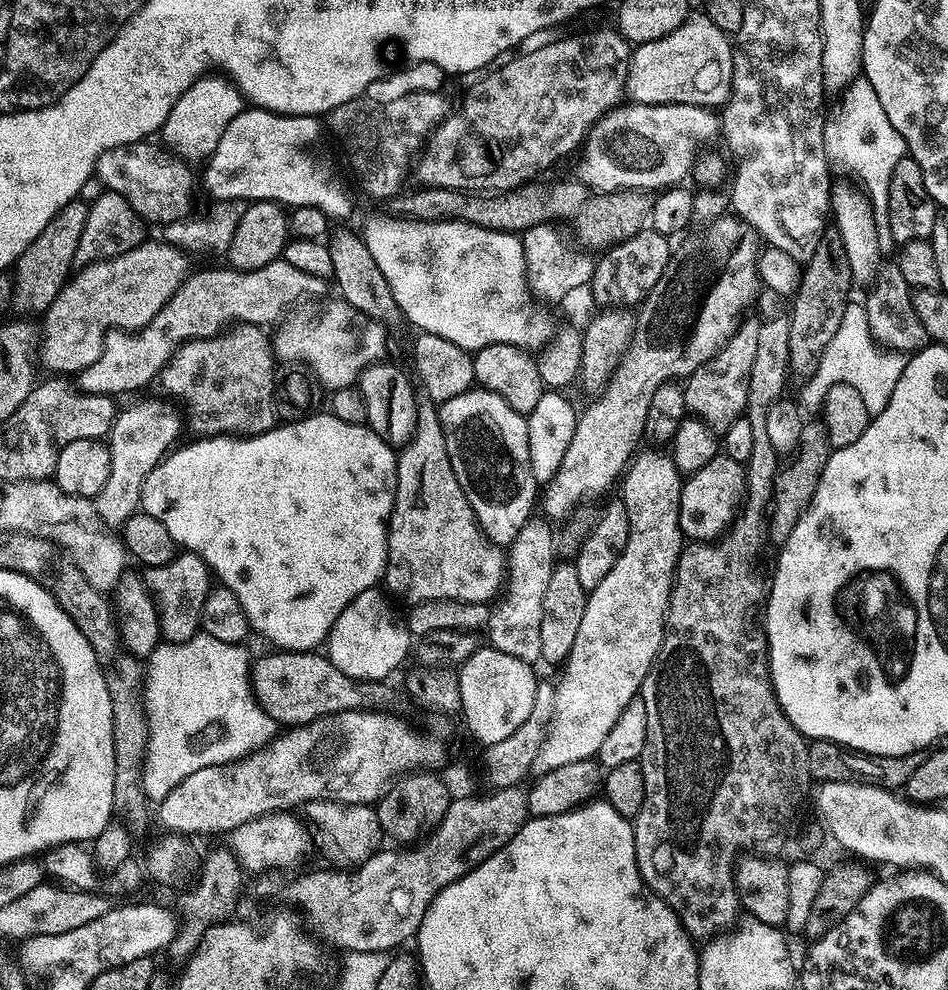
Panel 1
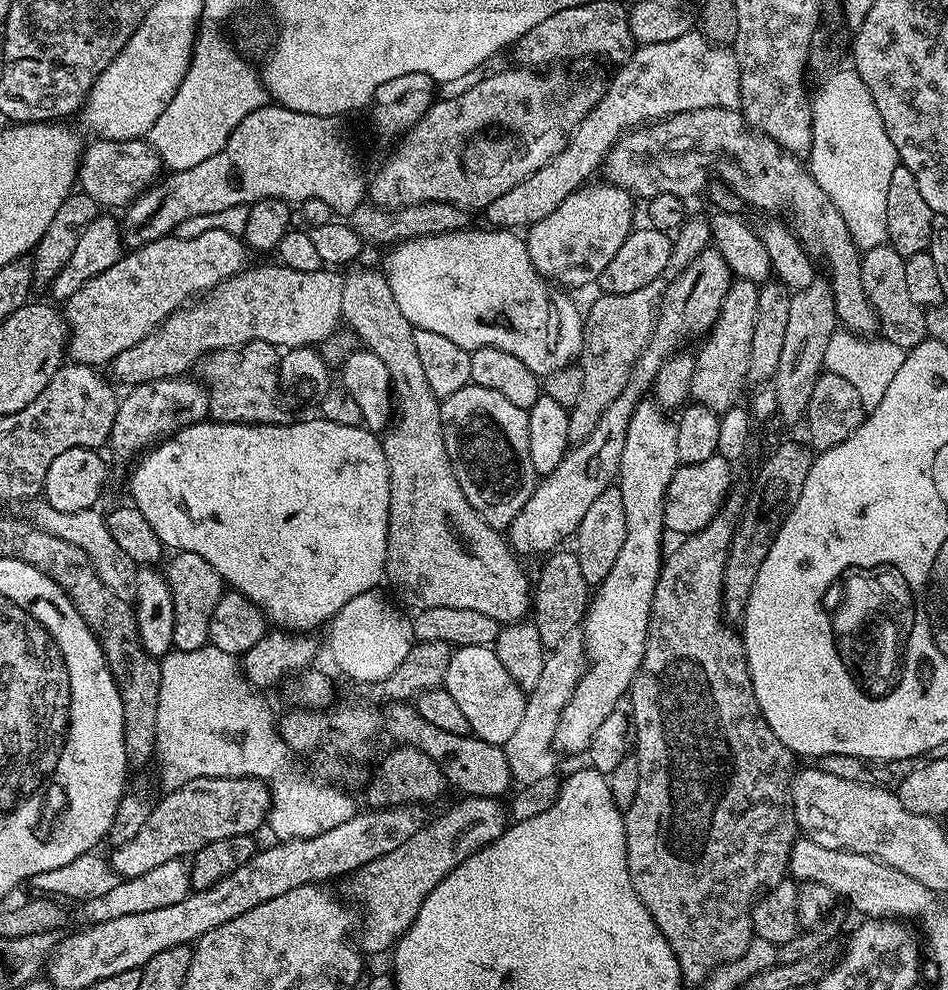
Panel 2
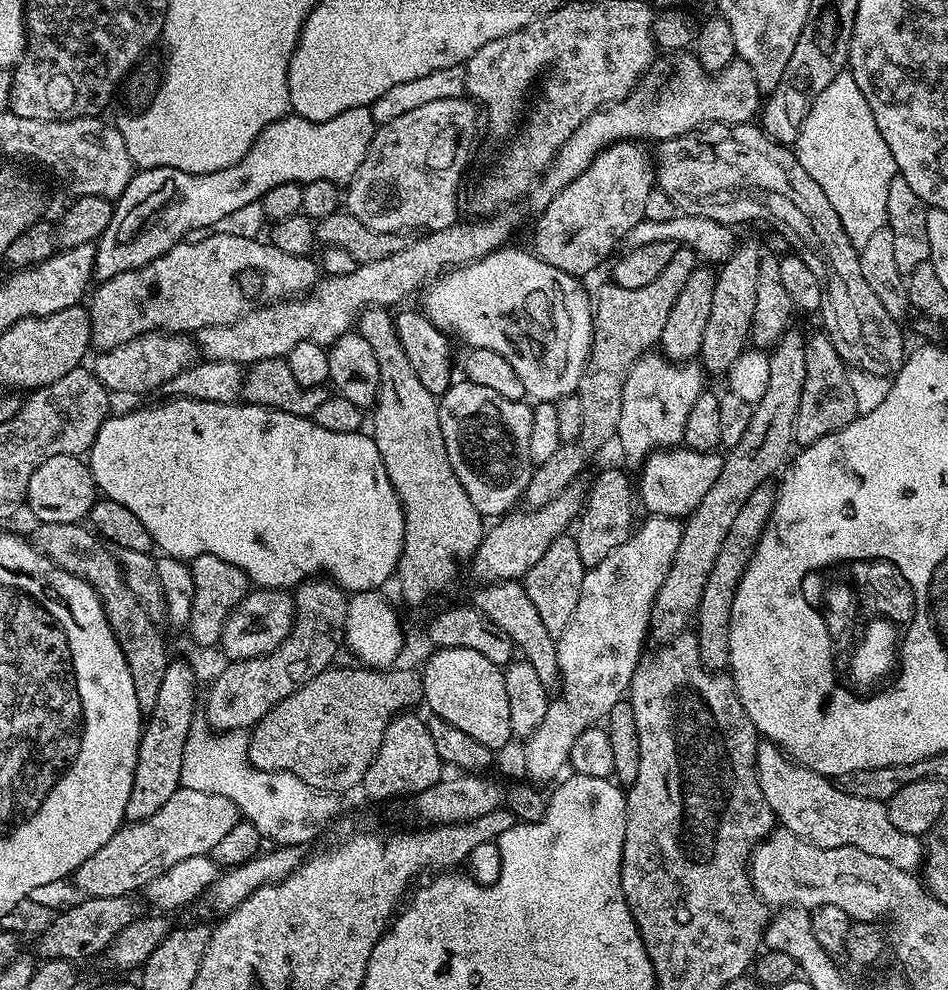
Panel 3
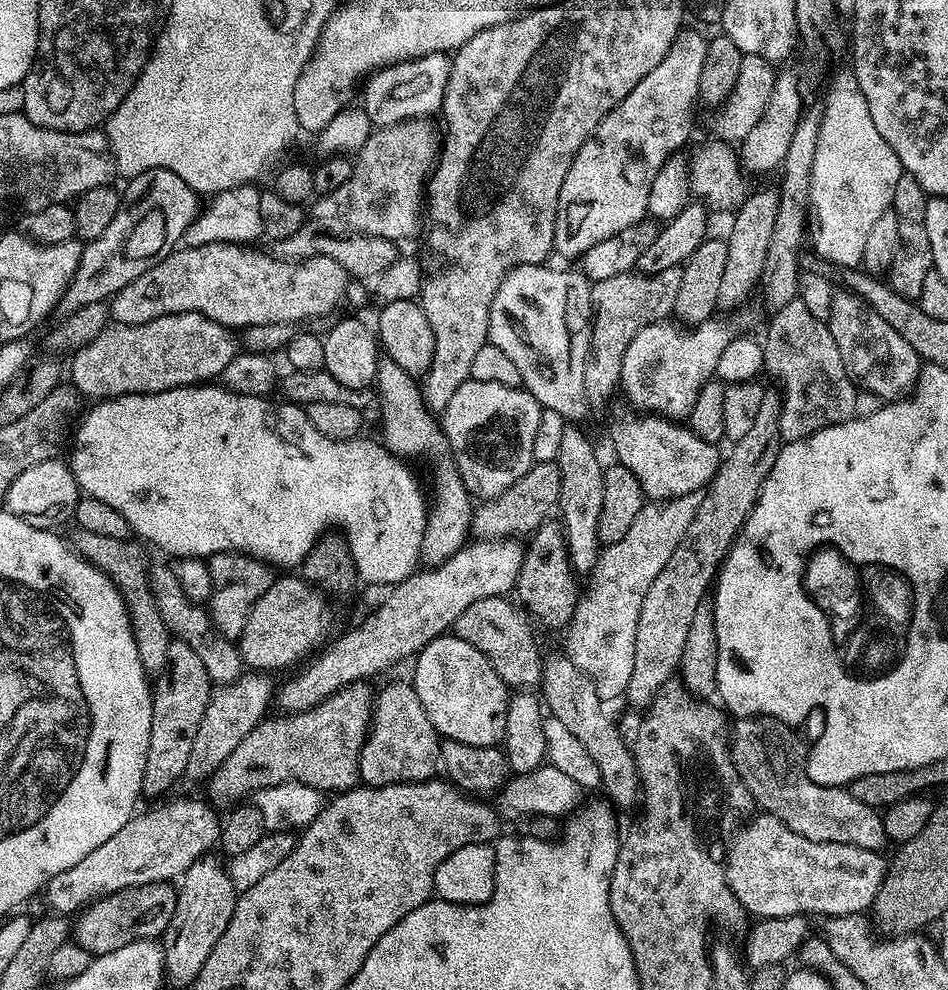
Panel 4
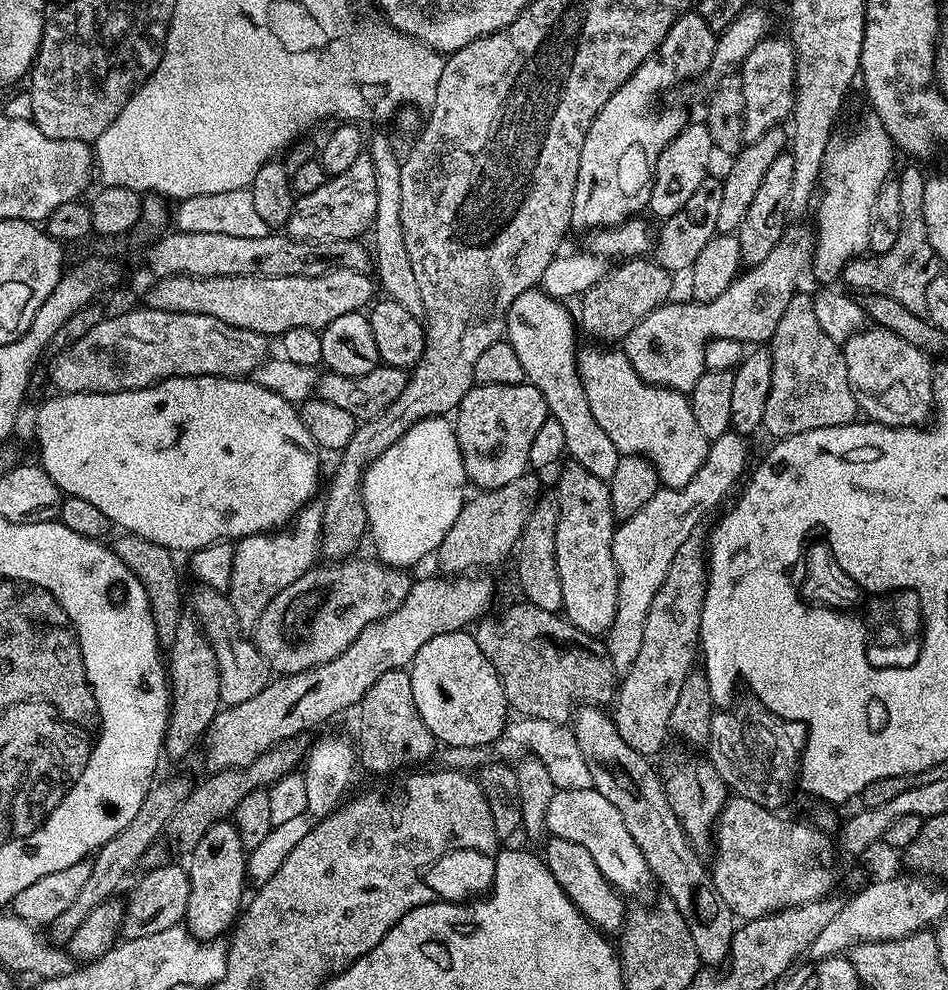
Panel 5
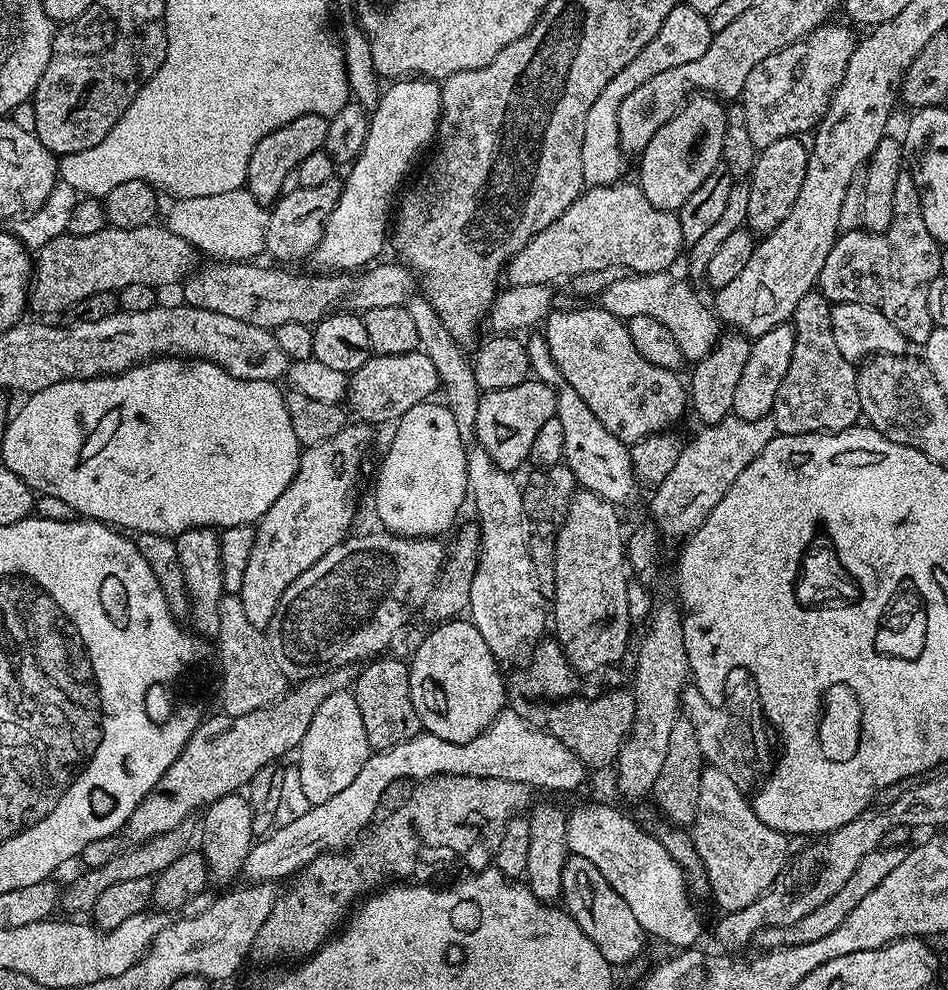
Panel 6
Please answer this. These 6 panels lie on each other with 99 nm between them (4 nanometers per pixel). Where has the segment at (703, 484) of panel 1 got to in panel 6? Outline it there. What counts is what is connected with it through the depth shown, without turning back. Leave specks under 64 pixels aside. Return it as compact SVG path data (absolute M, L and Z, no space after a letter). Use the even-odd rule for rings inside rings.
M601 306L568 308L565 312L552 310L543 321L542 335L550 346L550 354L558 366L560 378L578 390L578 398L590 406L590 414L594 414L594 418L598 418L598 422L602 422L602 426L606 426L606 430L610 430L610 434L614 434L614 438L623 444L631 446L655 432L675 429L684 412L686 416L689 411L690 397L685 381L680 381L673 369L646 362L646 358L638 354L638 346L630 342L627 323Z

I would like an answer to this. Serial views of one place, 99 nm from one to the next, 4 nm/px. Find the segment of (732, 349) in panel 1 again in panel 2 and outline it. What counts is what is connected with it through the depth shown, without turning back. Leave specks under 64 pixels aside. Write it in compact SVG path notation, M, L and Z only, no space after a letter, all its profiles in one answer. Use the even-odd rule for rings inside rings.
M733 279L712 331L703 339L700 352L695 353L691 399L710 410L721 413L737 407L744 384L749 383L750 342L754 338L754 322L758 318L758 284L744 279Z

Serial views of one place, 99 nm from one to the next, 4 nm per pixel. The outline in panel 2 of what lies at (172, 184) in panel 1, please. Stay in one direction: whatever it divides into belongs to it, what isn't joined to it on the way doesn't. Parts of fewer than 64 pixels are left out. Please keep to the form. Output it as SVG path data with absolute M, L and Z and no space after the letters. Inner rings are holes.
M93 139L93 144L83 149L78 173L79 187L94 202L108 210L123 209L139 198L147 188L156 183L162 172L160 156L152 149L147 139L106 140Z

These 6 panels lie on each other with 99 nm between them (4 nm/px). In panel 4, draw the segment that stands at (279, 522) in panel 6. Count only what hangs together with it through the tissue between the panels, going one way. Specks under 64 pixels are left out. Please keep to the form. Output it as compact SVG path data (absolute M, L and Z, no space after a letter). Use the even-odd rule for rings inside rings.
M216 552L207 557L207 562L210 578L214 578L214 590L206 607L216 629L227 640L239 641L246 626L246 618L250 618L250 610L254 610L254 602L258 602L258 598L262 598L262 594L270 590L274 579L273 565L265 564L263 560L244 552Z

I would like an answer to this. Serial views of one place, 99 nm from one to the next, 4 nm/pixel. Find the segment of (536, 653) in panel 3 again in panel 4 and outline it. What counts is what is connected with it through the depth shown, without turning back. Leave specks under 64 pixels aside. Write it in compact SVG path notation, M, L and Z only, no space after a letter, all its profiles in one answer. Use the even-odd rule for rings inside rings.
M548 654L544 657L544 675L538 688L551 719L562 722L562 726L566 726L566 730L570 730L570 734L574 734L574 738L578 738L578 742L586 746L590 758L594 758L594 763L598 765L600 788L609 796L607 799L617 809L632 808L635 804L637 807L642 800L642 789L633 749L629 741L628 744L624 741L619 726L608 717L608 712L604 709L607 708L605 701L600 699L591 678L578 670L578 666L574 666L567 654Z

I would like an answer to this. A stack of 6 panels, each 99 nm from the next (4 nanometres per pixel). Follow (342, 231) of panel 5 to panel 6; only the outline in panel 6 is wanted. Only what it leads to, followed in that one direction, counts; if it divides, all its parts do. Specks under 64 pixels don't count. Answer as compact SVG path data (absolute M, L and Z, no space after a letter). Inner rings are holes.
M333 178L323 182L322 186L313 186L311 188L293 187L291 190L285 191L275 204L271 205L268 213L268 221L266 222L266 242L264 243L264 252L272 255L276 262L284 262L280 260L300 260L303 256L311 257L315 253L318 242L324 236L324 223L330 218L330 214L334 210L334 206L340 197L340 189L342 187L339 179Z

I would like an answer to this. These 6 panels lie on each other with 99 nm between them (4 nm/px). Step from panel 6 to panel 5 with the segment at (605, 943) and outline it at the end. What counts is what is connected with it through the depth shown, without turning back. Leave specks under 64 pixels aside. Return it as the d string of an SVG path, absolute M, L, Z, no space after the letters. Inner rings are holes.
M549 835L544 842L544 852L542 851L544 865L548 867L550 874L554 874L554 882L562 886L572 904L601 932L619 933L626 919L625 897L615 891L602 874L602 870L598 870L598 862L590 858L590 850L586 850L586 846L578 846L578 842L570 842L567 838L560 840L553 835Z

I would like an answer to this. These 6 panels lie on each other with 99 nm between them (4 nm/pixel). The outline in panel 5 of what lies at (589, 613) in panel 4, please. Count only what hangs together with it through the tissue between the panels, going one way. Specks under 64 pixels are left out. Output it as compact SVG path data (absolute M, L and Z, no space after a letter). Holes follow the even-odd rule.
M729 430L722 434L722 438L711 441L706 462L702 462L702 468L698 474L694 474L694 478L690 478L690 482L686 482L686 486L661 486L654 498L650 498L650 502L646 502L646 506L634 514L634 518L617 523L612 534L612 553L620 570L618 606L614 622L606 633L606 651L617 673L627 672L634 658L638 658L646 614L650 614L650 602L654 602L654 594L658 594L658 586L662 586L662 578L666 578L666 570L670 570L674 554L678 554L678 546L694 535L704 515L714 511L727 498L728 491L737 487L736 479L748 462L748 444L744 440L747 439L741 433Z

